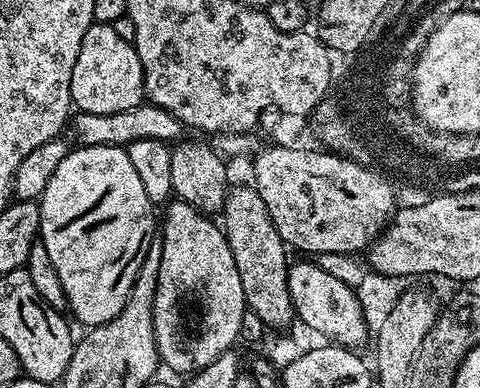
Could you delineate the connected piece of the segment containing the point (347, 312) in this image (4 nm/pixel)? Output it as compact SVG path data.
M298 258L287 267L288 290L292 298L294 312L299 323L306 324L312 331L320 334L321 339L338 343L342 347L359 349L370 336L360 302L355 289L348 286L334 273L310 262L308 258Z

